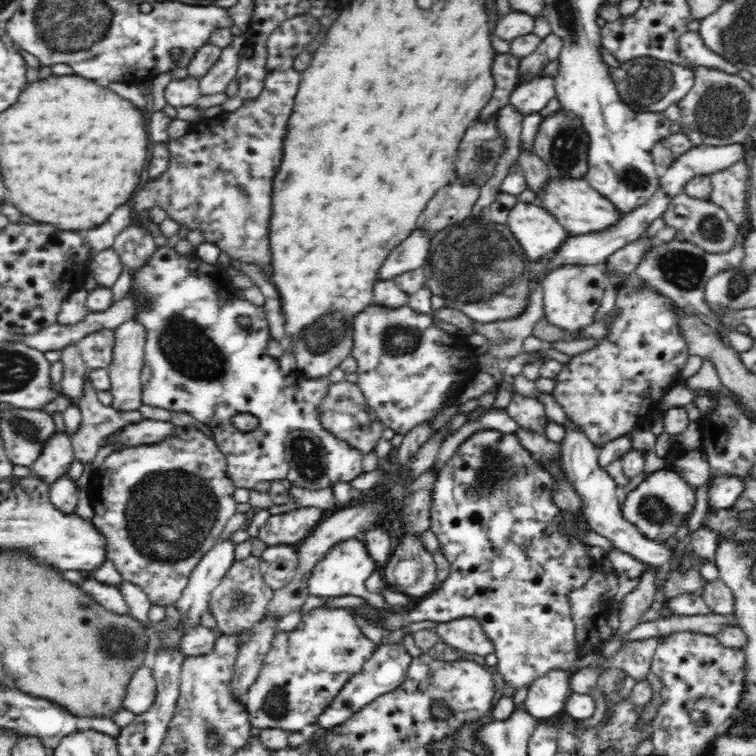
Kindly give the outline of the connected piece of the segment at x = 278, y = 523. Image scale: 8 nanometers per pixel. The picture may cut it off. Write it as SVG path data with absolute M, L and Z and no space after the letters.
M302 507L280 516L270 516L258 538L269 546L300 544L324 520L322 508Z

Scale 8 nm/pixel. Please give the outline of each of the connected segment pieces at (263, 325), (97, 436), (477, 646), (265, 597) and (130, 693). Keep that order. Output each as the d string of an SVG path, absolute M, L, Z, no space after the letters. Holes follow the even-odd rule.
M158 248L158 250L153 250L149 258L146 259L141 265L142 270L134 276L134 286L132 286L132 292L142 300L142 302L148 302L150 308L146 312L138 312L132 320L136 320L137 324L140 324L142 328L145 329L145 344L144 344L144 366L141 371L141 402L144 405L155 407L158 410L168 410L171 412L182 412L188 413L190 416L194 417L194 420L202 422L203 428L210 433L210 437L214 440L214 443L218 448L224 453L227 460L227 473L230 475L232 482L238 488L254 488L257 482L262 480L272 482L272 480L284 480L288 476L289 464L286 461L287 448L286 441L294 430L308 430L313 434L316 434L323 442L325 449L325 454L327 455L327 475L331 482L334 484L336 482L348 482L354 480L357 476L363 473L362 471L362 458L364 455L358 451L351 444L346 443L343 439L336 438L332 435L332 432L324 430L322 425L323 418L322 413L320 413L320 406L323 405L324 396L329 390L329 384L331 381L327 377L322 377L318 379L307 379L305 378L294 378L292 374L290 376L284 376L280 372L280 364L278 363L277 357L270 356L267 353L267 344L270 336L270 329L268 328L268 321L266 320L266 313L261 306L256 306L248 300L242 300L242 295L240 298L236 298L230 290L231 283L226 280L227 273L226 269L218 262L217 264L209 264L196 256L178 256L174 250L170 248ZM240 316L248 316L250 320L250 326L244 327L238 323L238 318ZM236 414L252 414L256 416L260 424L256 426L257 428L251 432L242 432L233 425L231 418L236 416Z
M88 368L85 378L85 396L79 405L82 412L80 430L70 435L74 458L83 465L96 458L104 439L143 419L139 410L119 412L110 406L102 405L98 401L98 392L90 383Z
M460 617L458 620L438 622L434 632L450 647L476 656L471 658L479 664L486 664L488 654L495 652L494 643L486 636L482 625L476 617Z
M248 556L241 561L235 561L226 576L220 580L220 584L212 590L208 608L213 614L217 628L222 635L236 635L240 632L248 632L252 630L264 618L266 608L272 597L274 590L272 590L264 580L260 572L261 559L258 557Z
M142 665L137 668L128 683L122 700L123 708L134 714L142 714L156 700L156 692L157 684L153 677L153 670Z

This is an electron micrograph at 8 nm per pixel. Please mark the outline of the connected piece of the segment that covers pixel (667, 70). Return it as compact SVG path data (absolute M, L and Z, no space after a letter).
M651 56L622 63L620 69L610 68L610 76L616 83L622 100L637 113L662 113L668 106L684 98L693 84L692 69Z

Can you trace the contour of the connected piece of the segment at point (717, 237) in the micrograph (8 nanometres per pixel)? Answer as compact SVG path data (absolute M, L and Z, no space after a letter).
M683 191L670 200L666 212L662 214L662 219L664 219L664 224L679 230L686 241L712 254L728 252L728 250L734 248L736 242L740 243L743 239L742 232L722 207L714 204L710 199L698 200L692 198Z

